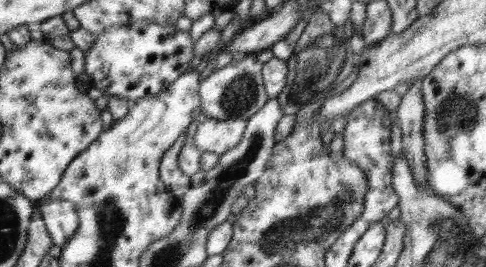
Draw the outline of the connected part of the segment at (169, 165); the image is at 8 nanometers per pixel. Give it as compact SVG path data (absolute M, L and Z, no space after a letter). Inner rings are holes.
M184 131L164 152L158 168L160 180L166 184L168 191L176 198L182 198L185 193L192 191L190 178L178 166L178 155L186 138L188 138L188 134Z

